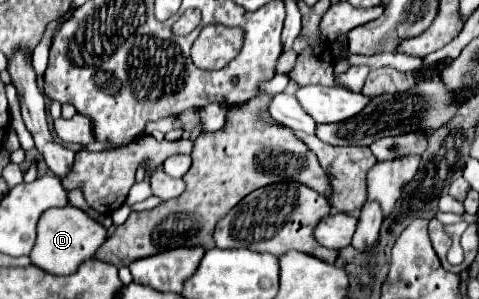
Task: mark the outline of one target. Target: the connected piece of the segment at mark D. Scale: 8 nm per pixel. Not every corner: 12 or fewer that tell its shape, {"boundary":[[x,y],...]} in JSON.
{"boundary":[[70,204],[38,220],[30,254],[68,276],[94,258],[106,228]]}

